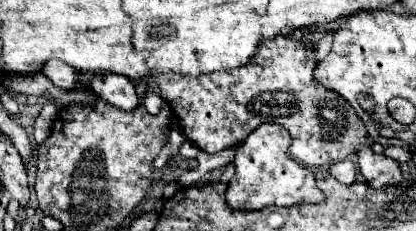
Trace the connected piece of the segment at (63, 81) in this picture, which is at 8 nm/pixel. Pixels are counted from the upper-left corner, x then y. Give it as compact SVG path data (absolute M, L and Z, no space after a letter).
M49 60L45 62L45 66L41 66L41 72L59 88L63 90L71 90L75 86L75 82L79 82L77 72L65 64L65 62L57 62L57 60Z

